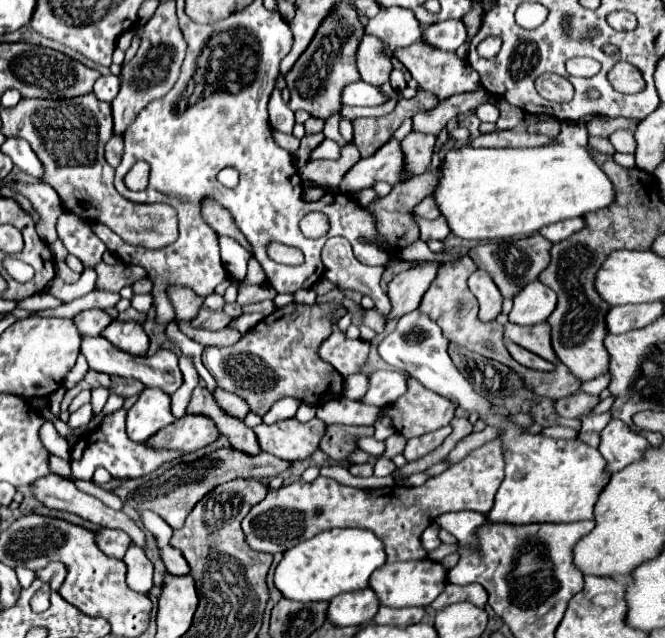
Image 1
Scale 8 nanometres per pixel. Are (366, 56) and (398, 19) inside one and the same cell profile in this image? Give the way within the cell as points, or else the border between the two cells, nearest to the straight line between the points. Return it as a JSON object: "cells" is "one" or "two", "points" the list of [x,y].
{"cells":"two","points":[[363,33],[372,35],[373,37],[378,38],[378,40],[381,40],[383,44],[383,55],[386,55],[390,59]]}

